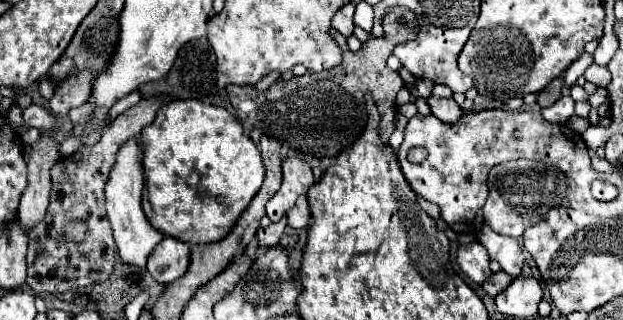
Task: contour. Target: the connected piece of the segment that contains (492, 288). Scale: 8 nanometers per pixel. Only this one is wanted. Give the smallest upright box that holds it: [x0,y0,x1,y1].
[482,271,514,297]

